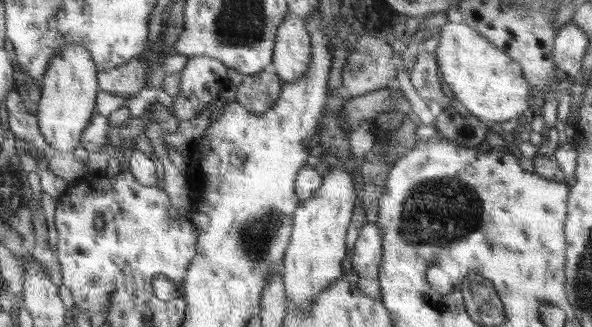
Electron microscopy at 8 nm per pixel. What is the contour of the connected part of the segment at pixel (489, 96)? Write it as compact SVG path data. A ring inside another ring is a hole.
M447 22L434 54L438 71L455 97L479 119L489 123L518 118L529 107L529 85L519 63L465 22Z

